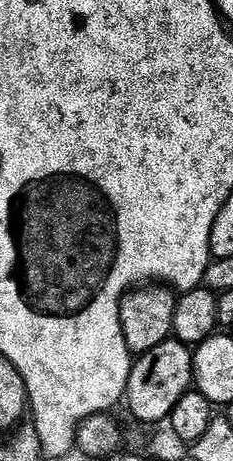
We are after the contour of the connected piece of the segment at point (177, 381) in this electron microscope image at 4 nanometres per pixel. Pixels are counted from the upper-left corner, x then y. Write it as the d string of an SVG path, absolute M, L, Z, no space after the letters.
M168 339L159 346L142 354L132 364L125 405L139 421L157 421L163 423L170 418L173 407L192 388L193 385L193 353L182 341Z

